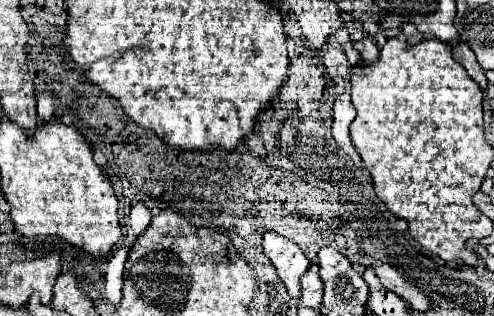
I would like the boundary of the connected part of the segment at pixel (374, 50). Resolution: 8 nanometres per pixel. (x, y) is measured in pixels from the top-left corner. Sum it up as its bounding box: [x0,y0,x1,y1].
[354,38,380,62]

